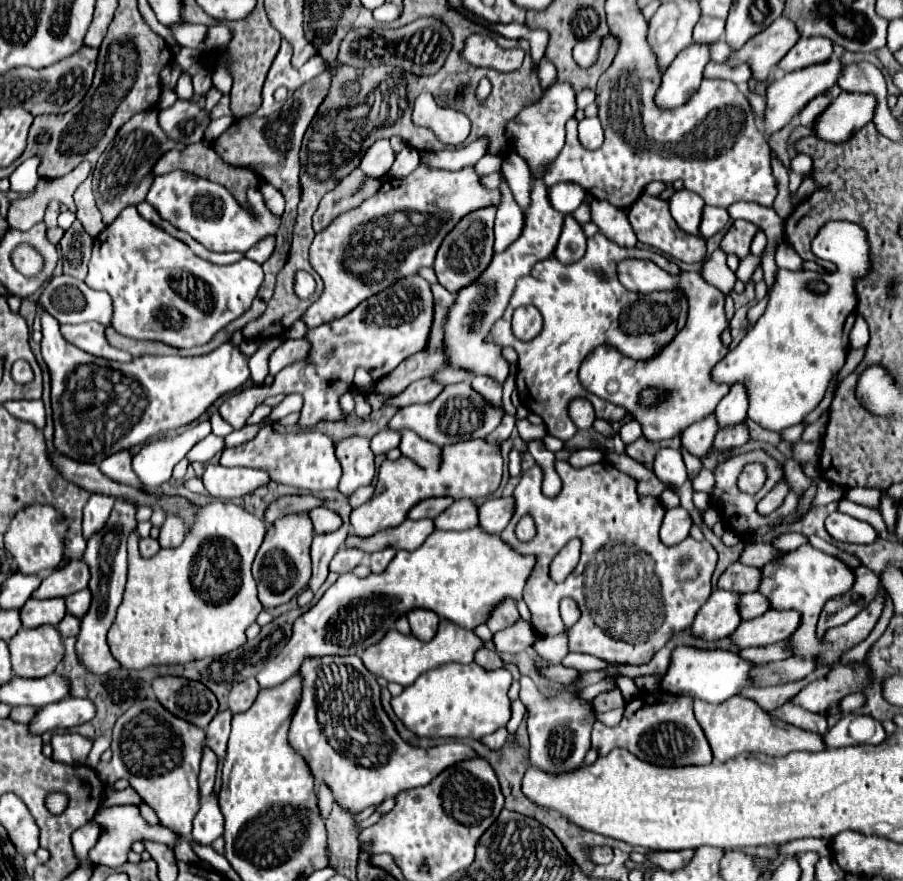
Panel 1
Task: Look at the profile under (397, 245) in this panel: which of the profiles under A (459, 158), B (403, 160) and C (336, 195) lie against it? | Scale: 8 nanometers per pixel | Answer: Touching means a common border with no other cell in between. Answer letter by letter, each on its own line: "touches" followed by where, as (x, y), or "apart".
A: touches (445, 168)
B: touches (408, 174)
C: touches (350, 209)

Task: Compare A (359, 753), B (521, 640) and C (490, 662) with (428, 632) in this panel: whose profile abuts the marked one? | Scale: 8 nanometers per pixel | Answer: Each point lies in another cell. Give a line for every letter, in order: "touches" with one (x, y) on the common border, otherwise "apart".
A: apart
B: apart
C: apart

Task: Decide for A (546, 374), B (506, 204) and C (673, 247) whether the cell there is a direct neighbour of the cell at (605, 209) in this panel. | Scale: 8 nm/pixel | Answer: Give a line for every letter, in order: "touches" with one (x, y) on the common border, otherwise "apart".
A: touches (616, 242)
B: apart
C: touches (633, 229)

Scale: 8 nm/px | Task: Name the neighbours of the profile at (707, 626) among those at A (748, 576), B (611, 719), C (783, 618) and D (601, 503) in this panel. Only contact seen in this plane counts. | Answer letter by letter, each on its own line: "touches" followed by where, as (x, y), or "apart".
A: touches (730, 590)
B: apart
C: touches (735, 629)
D: touches (700, 608)

